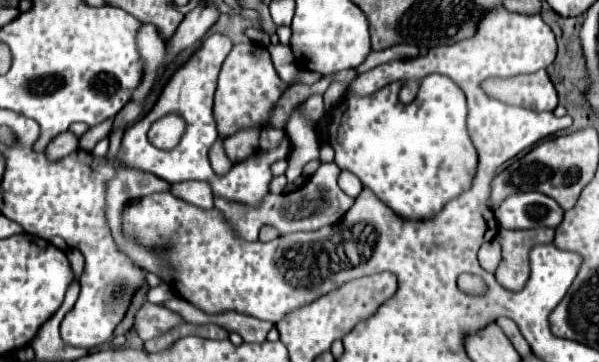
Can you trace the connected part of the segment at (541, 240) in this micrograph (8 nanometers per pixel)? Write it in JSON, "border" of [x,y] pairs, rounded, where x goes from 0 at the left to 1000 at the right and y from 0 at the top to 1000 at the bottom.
{"border":[[[885,633],[885,638],[841,638],[828,649],[838,677],[838,721],[828,743],[828,771],[841,798],[868,804],[885,765],[885,688],[895,677],[922,671],[925,633]]]}

